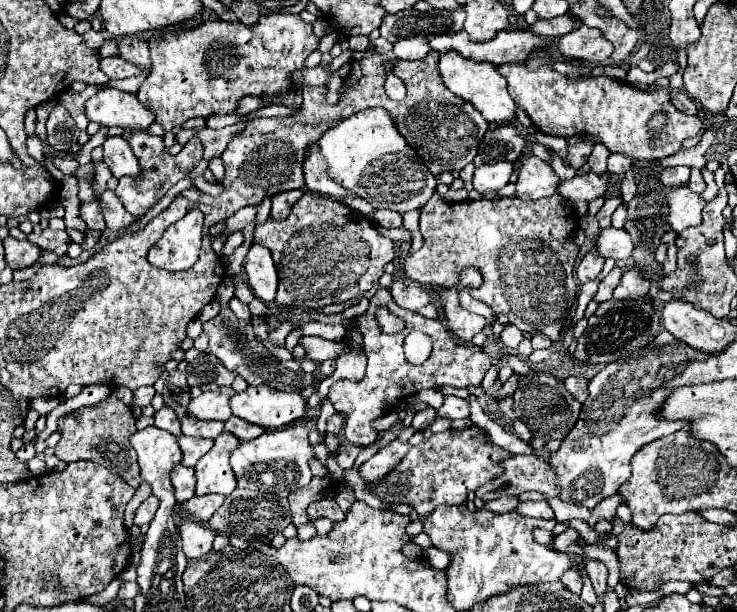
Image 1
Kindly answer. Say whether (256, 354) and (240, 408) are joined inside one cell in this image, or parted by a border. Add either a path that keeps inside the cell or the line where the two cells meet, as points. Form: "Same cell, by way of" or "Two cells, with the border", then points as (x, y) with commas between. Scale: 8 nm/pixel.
Two cells, with the border (248, 386), (259, 386), (263, 384), (267, 387), (270, 387), (271, 389), (278, 389), (279, 391), (298, 391), (301, 393)

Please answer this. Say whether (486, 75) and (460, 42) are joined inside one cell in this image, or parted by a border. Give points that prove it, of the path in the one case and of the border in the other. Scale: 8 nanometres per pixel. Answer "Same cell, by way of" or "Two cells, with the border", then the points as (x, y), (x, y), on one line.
Two cells, with the border (440, 54), (448, 52), (457, 52), (459, 53), (459, 55), (462, 55), (466, 60), (486, 61), (487, 63), (492, 63), (496, 66)

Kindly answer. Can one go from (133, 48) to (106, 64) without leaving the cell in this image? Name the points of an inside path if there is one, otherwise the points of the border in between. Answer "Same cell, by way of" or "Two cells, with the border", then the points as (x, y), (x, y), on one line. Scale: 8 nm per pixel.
Two cells, with the border (119, 54), (121, 57), (127, 59), (127, 61), (136, 62), (138, 68), (142, 68)

